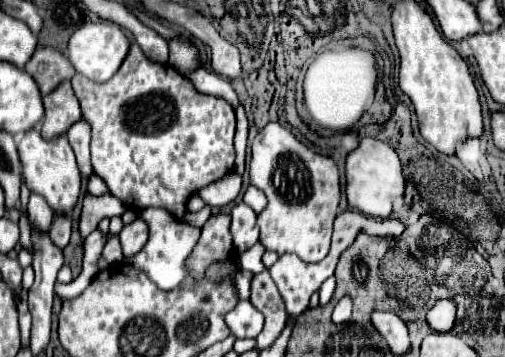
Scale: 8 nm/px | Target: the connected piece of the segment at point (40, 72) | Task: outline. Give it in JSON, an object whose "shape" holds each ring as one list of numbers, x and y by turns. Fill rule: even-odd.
{"shape":[[54,48,36,50,34,58,30,58,30,62,26,64,26,72,36,80,42,96,48,96,62,82,72,80,72,76,76,74,70,66,70,60]]}

